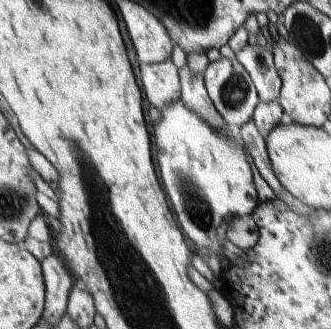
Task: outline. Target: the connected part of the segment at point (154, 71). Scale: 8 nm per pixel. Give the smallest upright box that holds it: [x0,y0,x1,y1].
[140,59,181,110]

